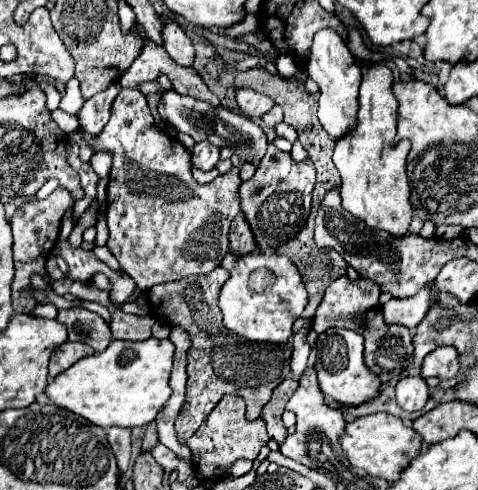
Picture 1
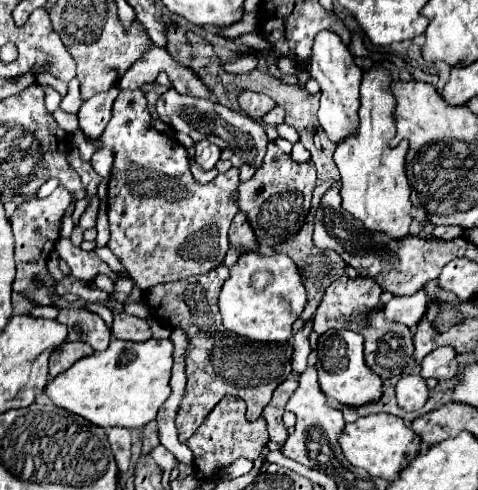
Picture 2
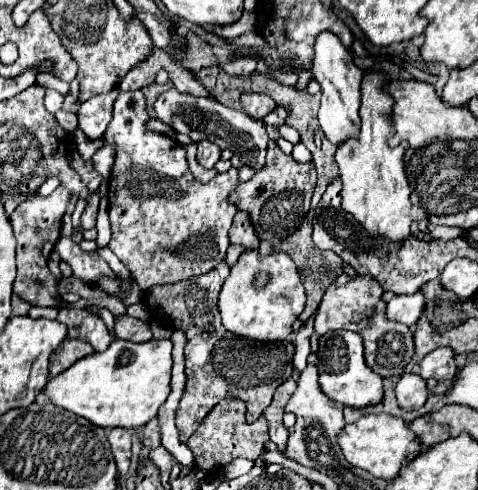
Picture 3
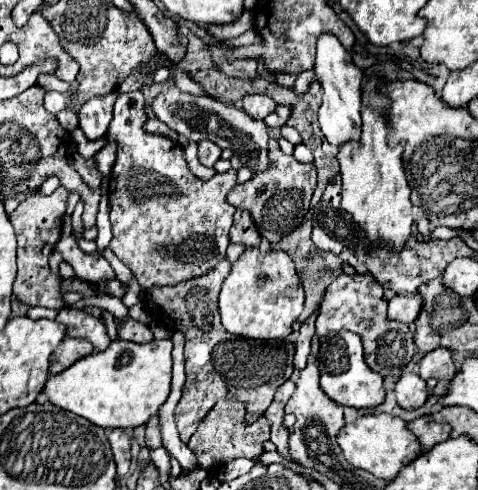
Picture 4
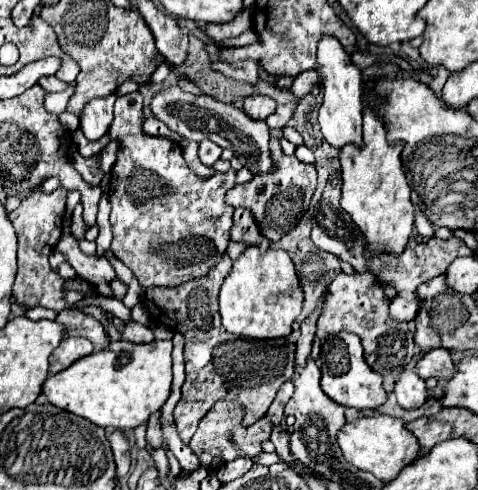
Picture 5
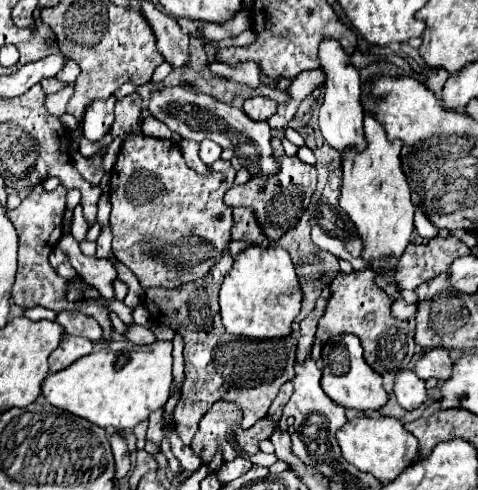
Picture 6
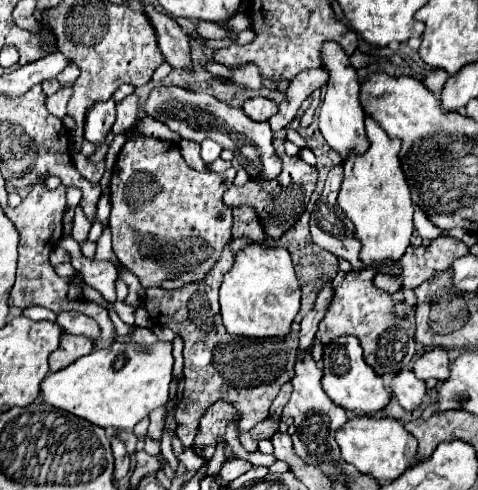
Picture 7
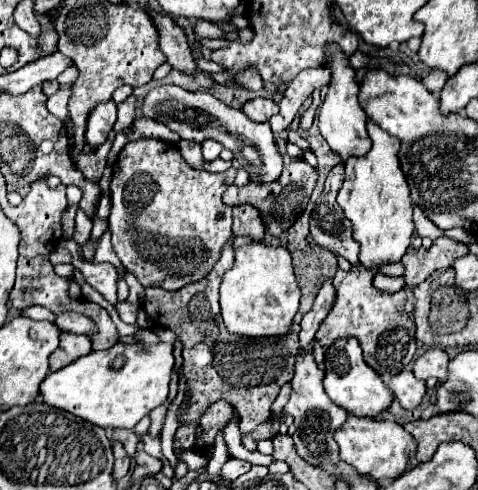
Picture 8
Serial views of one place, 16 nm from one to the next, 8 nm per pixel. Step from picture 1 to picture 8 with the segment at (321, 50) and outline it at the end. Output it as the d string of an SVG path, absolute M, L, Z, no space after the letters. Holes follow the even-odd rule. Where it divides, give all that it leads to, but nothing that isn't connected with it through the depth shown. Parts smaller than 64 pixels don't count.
M326 44L324 52L326 52L324 66L330 68L332 80L328 84L328 92L320 106L320 114L318 114L320 134L330 144L330 148L342 156L342 160L348 160L350 156L362 156L370 150L370 140L366 134L366 112L362 110L358 102L360 84L356 80L356 70L350 66L348 56L340 52L340 48L336 48L334 44Z

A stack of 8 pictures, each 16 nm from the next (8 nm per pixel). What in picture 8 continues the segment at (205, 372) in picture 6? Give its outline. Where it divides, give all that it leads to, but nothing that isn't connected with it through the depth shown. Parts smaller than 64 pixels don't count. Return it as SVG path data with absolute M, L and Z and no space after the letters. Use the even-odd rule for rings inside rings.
M232 238L226 242L220 260L214 264L212 272L200 280L192 282L176 292L164 292L164 288L146 288L142 300L148 316L158 324L170 328L184 344L184 376L186 376L186 402L178 408L178 422L182 426L176 430L176 438L182 448L194 446L196 426L200 416L216 400L230 400L240 412L240 432L252 432L260 422L270 418L270 406L278 396L282 384L290 382L294 376L294 362L298 354L298 334L290 332L280 338L238 338L232 336L220 316L218 288L224 272L232 268L234 252Z

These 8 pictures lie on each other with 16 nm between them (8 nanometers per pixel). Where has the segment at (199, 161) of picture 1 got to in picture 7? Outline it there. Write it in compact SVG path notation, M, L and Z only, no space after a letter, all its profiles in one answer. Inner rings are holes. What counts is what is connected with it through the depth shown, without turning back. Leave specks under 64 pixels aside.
M204 140L200 146L202 146L200 156L202 156L204 164L212 164L214 160L218 160L218 158L220 158L220 152L222 152L220 144L216 144L216 142L212 142L212 140Z

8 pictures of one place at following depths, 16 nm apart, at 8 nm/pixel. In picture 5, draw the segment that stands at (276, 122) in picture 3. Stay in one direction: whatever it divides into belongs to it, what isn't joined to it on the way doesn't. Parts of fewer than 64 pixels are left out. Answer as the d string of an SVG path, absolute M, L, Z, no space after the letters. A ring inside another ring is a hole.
M294 104L278 106L278 108L276 108L276 112L274 112L272 116L268 116L268 118L266 118L266 124L268 124L270 128L284 128L284 126L286 126L286 122L290 120L292 112L294 112Z

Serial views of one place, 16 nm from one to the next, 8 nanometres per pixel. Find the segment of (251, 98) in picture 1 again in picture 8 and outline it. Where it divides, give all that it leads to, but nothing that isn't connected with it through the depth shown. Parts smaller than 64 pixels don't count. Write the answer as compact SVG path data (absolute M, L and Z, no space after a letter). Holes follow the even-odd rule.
M254 98L254 100L248 100L244 106L242 106L244 114L250 118L250 120L256 120L256 122L268 122L270 116L274 116L278 112L278 104L270 98Z

